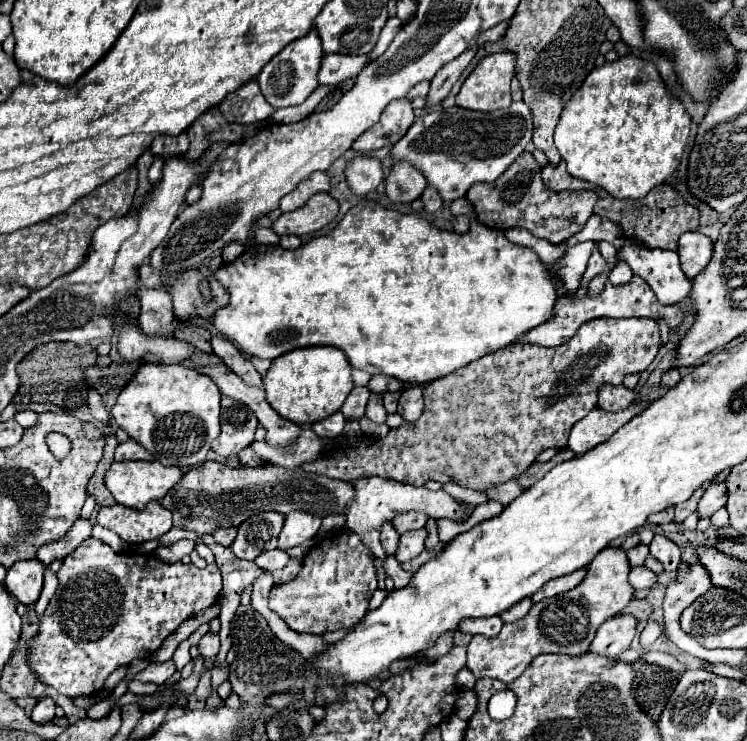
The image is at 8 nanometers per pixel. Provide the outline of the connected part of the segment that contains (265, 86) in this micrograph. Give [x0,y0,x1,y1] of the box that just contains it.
[258,28,324,108]

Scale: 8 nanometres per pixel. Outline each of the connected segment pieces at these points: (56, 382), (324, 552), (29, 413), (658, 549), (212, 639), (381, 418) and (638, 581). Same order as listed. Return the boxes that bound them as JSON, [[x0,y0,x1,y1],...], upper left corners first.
[[14,344,98,410],[270,534,376,636],[14,410,38,428],[650,534,680,570],[198,634,220,658],[366,396,386,424],[628,566,658,590]]

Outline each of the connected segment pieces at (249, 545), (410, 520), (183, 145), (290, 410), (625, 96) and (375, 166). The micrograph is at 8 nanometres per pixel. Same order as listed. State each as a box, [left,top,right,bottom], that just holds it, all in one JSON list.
[[230,512,284,560],[392,512,428,534],[150,132,190,158],[264,346,354,426],[554,54,690,198],[346,158,384,198]]

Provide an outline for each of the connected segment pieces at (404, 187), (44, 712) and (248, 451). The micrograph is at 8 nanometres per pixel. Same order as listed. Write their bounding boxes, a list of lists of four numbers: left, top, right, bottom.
[[386,164,428,204],[32,696,56,722],[238,446,264,466]]

